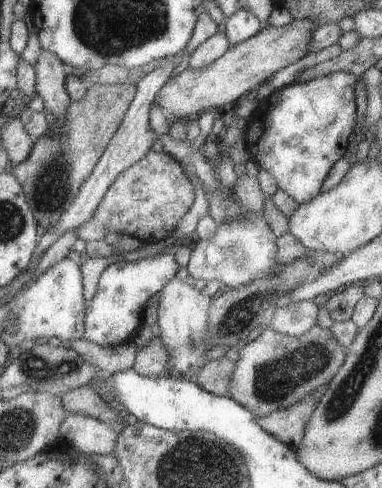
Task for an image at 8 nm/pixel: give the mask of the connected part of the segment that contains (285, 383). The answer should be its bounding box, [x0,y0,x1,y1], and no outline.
[229,324,346,417]

